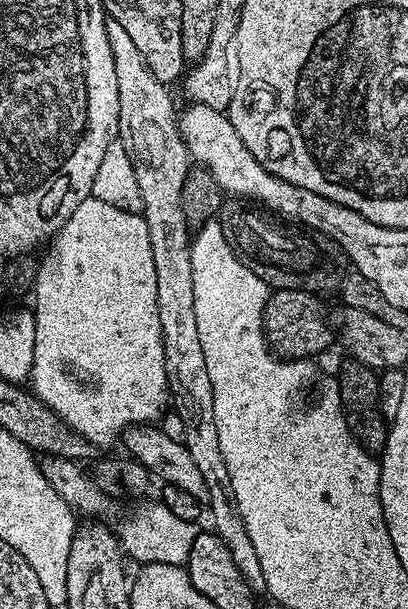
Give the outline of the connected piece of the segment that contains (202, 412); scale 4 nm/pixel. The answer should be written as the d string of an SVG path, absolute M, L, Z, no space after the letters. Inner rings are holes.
M106 19L106 38L110 38L110 54L114 54L114 74L118 77L118 138L130 154L130 166L134 166L134 178L138 178L138 190L142 194L142 215L150 238L150 254L154 258L156 275L156 301L158 302L158 326L162 326L162 350L164 369L168 379L170 408L183 425L183 437L190 458L202 473L206 482L206 512L212 515L211 531L230 550L238 574L253 593L264 592L262 562L254 551L254 542L246 534L242 514L238 510L238 498L234 498L234 485L230 482L230 470L226 470L226 458L222 458L222 445L218 442L218 427L214 418L214 390L206 372L205 355L198 338L197 319L194 314L194 281L191 274L190 221L182 210L182 182L190 167L188 147L180 136L178 108L172 105L169 85L160 84L158 78L146 66L138 46L114 22Z

